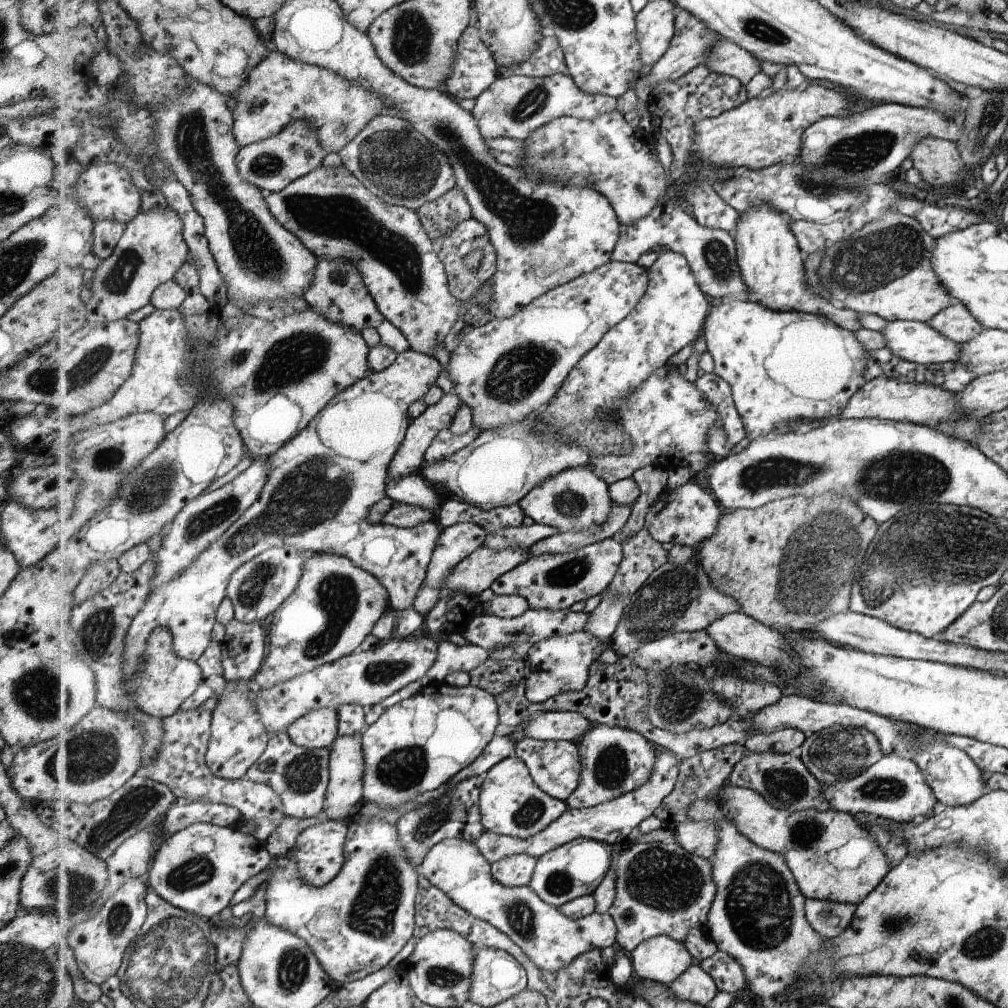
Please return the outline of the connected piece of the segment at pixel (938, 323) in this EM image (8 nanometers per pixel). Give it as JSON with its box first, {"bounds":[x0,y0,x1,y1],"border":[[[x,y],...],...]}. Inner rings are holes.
{"bounds":[927,302,985,344],"border":[[[953,302],[947,309],[940,310],[927,323],[948,339],[962,344],[985,330],[968,308],[959,302]]]}

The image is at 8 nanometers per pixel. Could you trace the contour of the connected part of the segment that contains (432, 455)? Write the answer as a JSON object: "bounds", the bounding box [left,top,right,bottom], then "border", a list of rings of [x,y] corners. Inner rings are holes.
{"bounds":[426,426,479,464],"border":[[[474,426],[469,433],[456,435],[450,429],[443,429],[437,436],[436,440],[427,449],[426,462],[433,464],[445,459],[451,458],[456,452],[468,447],[477,438],[479,432]]]}

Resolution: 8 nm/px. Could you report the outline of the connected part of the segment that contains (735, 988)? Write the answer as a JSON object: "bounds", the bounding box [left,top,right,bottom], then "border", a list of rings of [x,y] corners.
{"bounds":[699,950,748,995],"border":[[[719,950],[712,957],[699,962],[699,964],[716,979],[719,991],[735,995],[748,985],[741,964],[725,951]]]}

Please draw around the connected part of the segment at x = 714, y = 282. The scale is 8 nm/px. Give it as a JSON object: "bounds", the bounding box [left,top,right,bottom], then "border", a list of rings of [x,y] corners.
{"bounds":[611,196,749,302],"border":[[[667,196],[646,219],[641,219],[635,224],[621,223],[619,228],[619,240],[615,244],[615,250],[611,254],[611,260],[619,262],[635,263],[645,252],[653,250],[669,249],[684,254],[701,290],[708,295],[713,302],[731,294],[745,294],[749,296],[747,283],[742,277],[736,240],[723,229],[710,229],[699,226],[699,222],[683,205],[672,196]]]}

